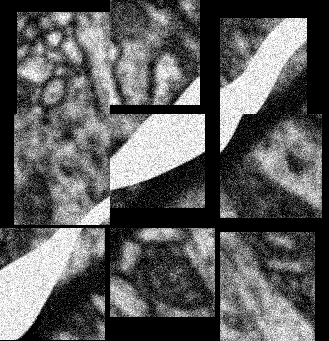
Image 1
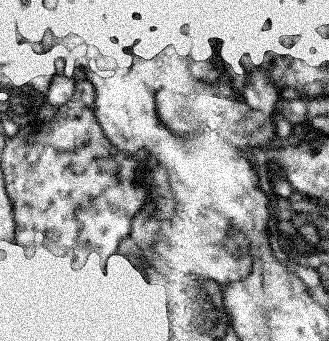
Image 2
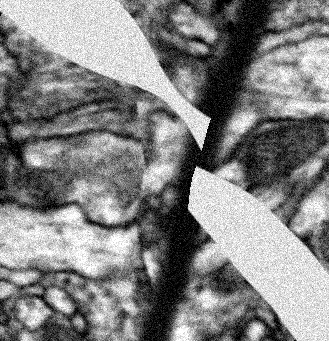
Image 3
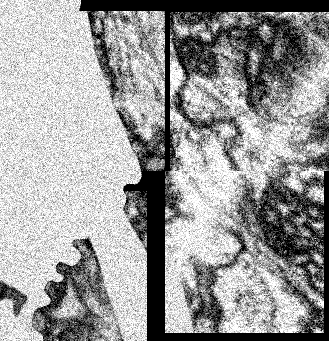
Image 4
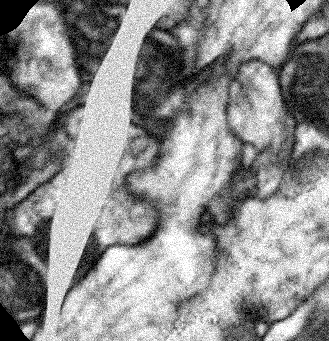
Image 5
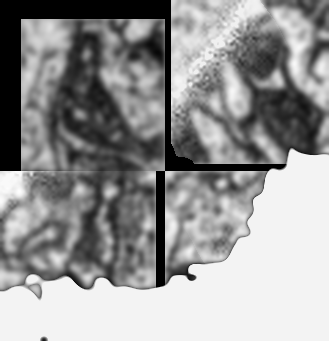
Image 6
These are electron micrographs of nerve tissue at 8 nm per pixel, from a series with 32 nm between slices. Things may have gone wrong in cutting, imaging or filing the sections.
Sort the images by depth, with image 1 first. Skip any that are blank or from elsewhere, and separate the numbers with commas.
1, 6, 3, 2, 5, 4

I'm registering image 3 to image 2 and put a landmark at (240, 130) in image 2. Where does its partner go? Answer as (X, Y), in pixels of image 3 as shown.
(192, 93)

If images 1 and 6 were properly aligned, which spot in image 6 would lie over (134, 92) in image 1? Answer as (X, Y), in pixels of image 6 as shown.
(14, 230)

